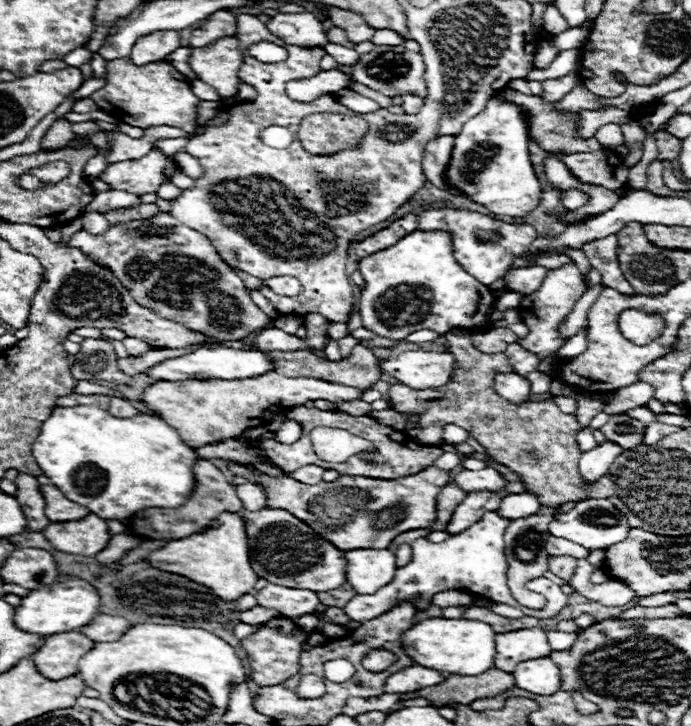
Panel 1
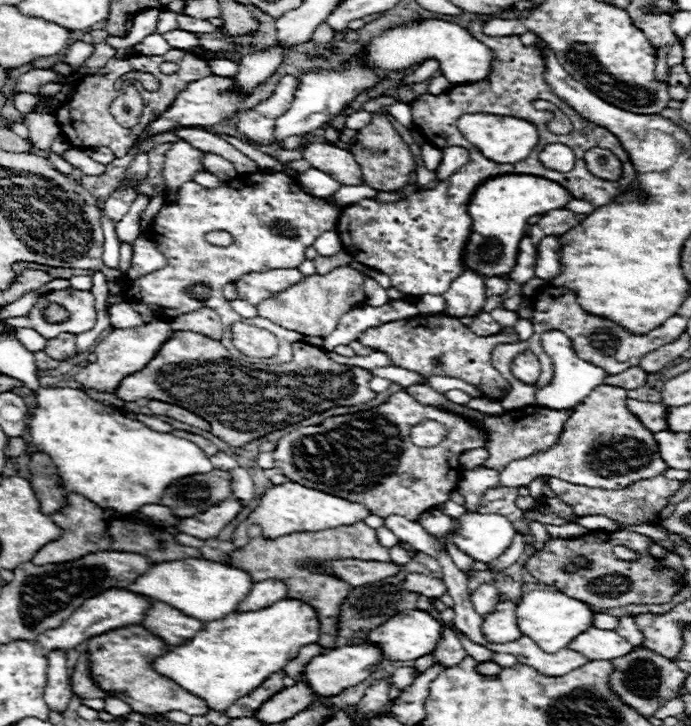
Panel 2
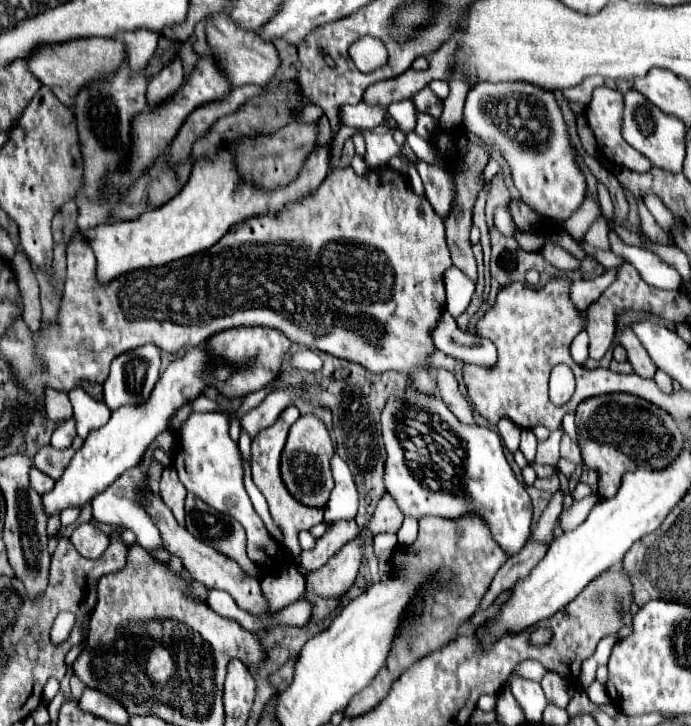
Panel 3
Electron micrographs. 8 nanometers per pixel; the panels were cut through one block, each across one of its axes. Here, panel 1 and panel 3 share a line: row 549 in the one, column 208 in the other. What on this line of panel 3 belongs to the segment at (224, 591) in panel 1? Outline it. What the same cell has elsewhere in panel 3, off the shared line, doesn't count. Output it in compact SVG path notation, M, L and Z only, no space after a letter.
M322 146L308 156L300 176L294 182L268 192L240 182L240 176L232 160L234 156L230 154L230 150L220 148L212 158L198 160L194 164L186 186L180 190L176 198L166 202L162 208L146 212L136 220L104 224L96 226L96 230L78 232L80 238L92 248L92 252L98 258L98 284L106 286L108 282L112 282L112 278L118 278L120 274L126 274L130 270L168 264L184 256L208 250L228 232L232 224L244 222L256 214L280 212L284 210L284 206L288 206L288 202L298 202L300 198L312 194L312 190L320 186L320 182L326 178L330 170L330 154L328 148Z

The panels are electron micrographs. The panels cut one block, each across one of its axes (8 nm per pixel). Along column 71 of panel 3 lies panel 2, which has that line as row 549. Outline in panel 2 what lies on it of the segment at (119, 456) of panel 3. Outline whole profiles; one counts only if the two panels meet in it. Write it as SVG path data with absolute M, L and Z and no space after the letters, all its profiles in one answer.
M462 514L458 518L458 522L460 522L460 530L454 536L456 546L480 562L490 562L490 560L496 560L500 554L504 554L508 550L508 546L512 544L512 538L516 534L514 524L502 514L472 514L472 516Z

